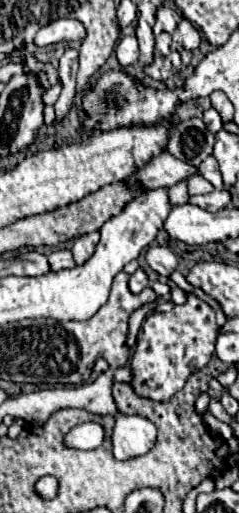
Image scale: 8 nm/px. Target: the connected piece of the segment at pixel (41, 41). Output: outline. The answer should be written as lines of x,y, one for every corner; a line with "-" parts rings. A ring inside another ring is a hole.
57,19
51,21
47,27
39,29
39,33
35,35
35,45
37,47
45,47
45,45
53,45
59,41
81,41
87,35
85,27
81,21
75,19

